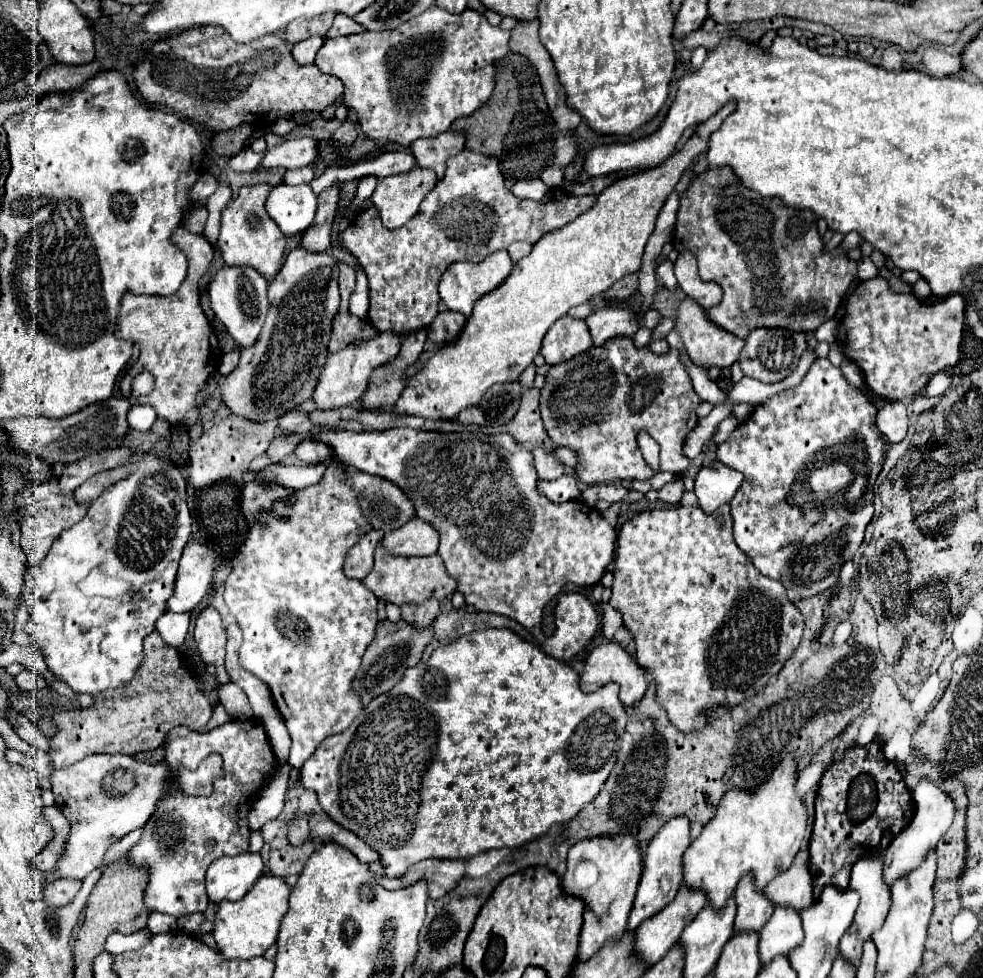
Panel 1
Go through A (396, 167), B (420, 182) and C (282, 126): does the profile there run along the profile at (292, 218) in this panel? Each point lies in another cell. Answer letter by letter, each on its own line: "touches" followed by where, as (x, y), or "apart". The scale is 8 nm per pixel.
A: touches (312, 189)
B: apart
C: apart

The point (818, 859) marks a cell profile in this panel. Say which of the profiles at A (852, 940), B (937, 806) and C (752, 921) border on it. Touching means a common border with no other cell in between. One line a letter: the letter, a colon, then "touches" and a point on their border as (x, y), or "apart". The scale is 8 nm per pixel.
A: touches (856, 861)
B: touches (905, 824)
C: apart

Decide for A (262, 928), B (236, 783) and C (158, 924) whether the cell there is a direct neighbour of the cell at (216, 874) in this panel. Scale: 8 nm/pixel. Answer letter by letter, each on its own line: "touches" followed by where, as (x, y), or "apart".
A: touches (247, 890)
B: touches (208, 869)
C: apart

